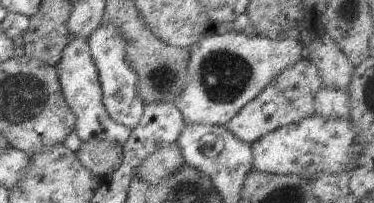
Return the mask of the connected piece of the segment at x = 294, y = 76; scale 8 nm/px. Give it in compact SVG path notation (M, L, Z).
M309 58L285 68L269 86L226 124L227 130L242 142L253 144L278 128L314 115L315 93L323 87L320 69Z

